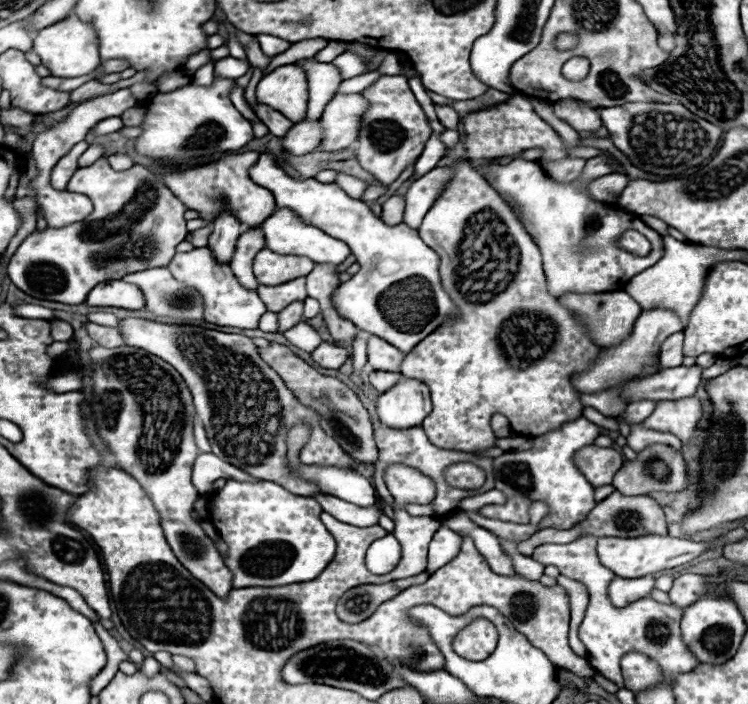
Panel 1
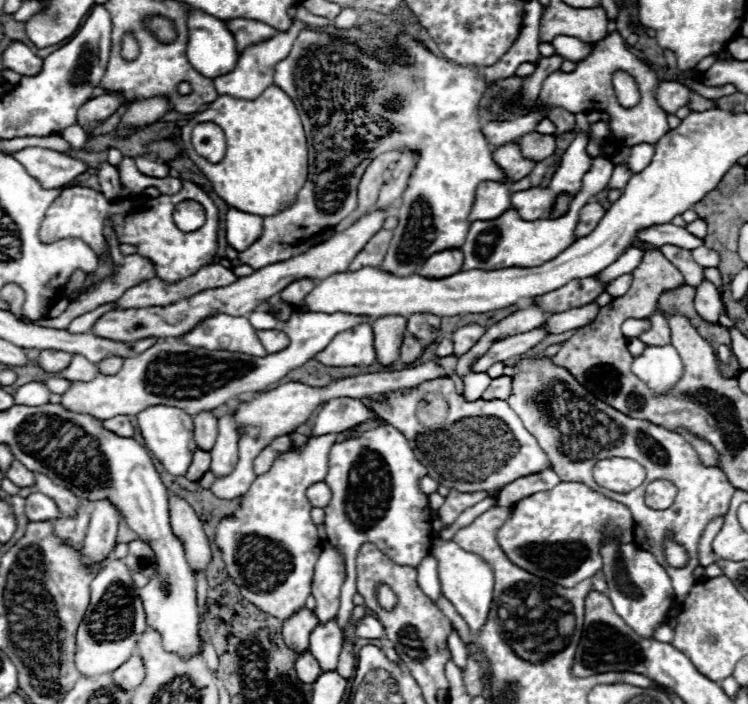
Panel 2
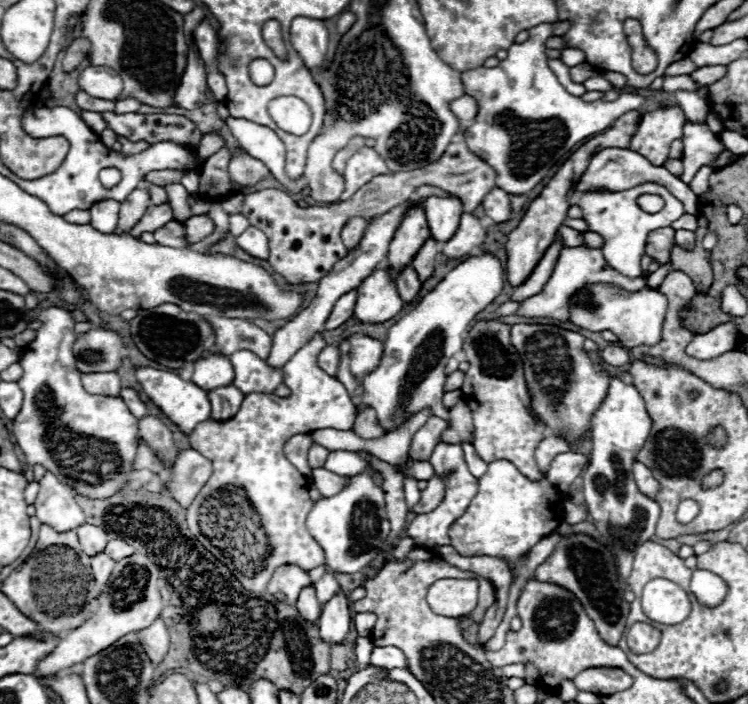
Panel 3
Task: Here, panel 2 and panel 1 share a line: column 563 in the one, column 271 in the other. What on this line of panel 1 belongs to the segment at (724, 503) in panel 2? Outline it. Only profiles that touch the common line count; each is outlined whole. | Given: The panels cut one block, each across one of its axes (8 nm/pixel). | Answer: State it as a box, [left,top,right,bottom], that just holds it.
[118,318,352,496]

